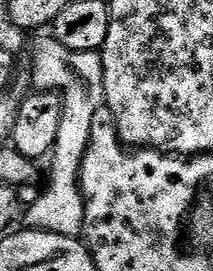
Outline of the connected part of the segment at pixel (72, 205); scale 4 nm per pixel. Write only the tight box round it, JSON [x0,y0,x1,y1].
[22,39,105,238]

